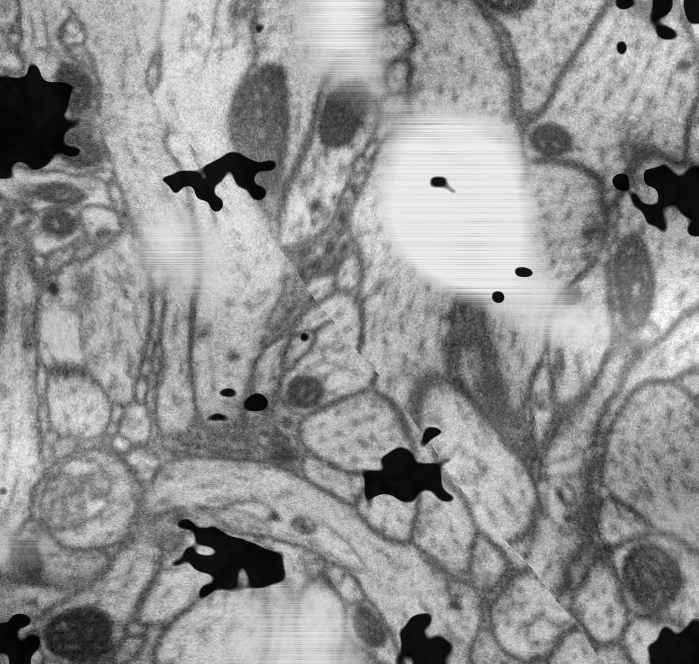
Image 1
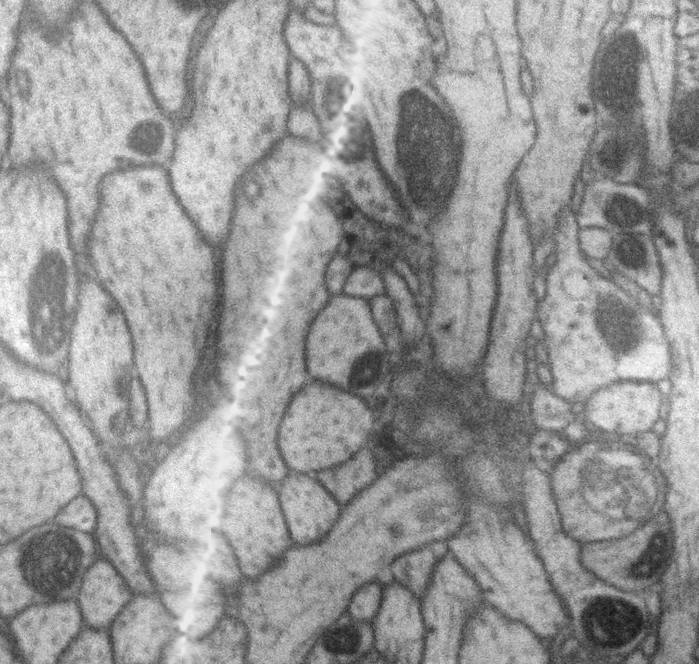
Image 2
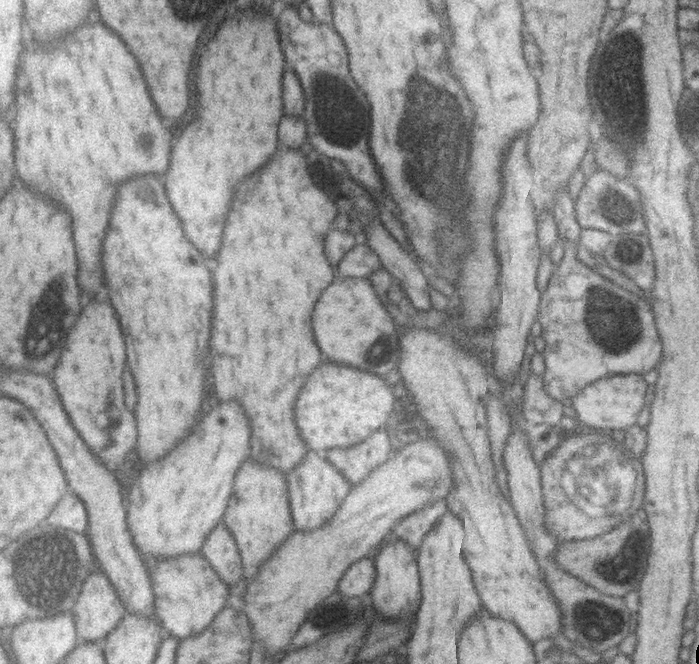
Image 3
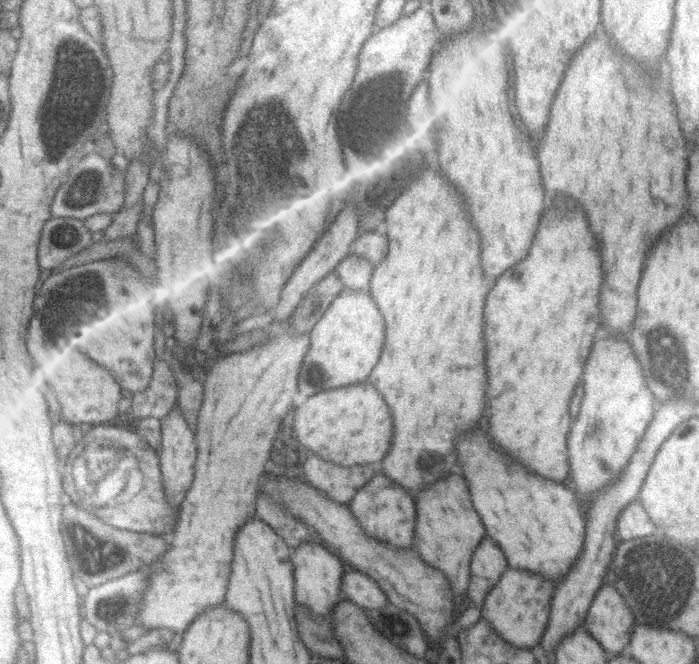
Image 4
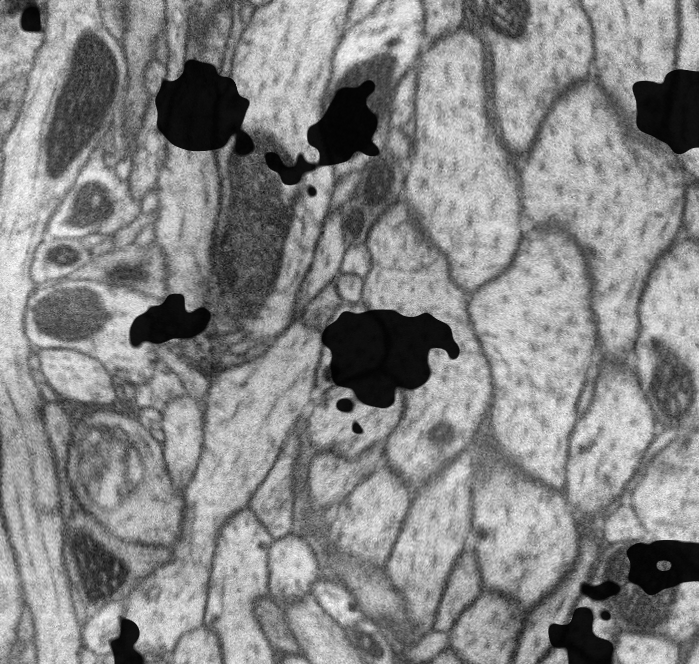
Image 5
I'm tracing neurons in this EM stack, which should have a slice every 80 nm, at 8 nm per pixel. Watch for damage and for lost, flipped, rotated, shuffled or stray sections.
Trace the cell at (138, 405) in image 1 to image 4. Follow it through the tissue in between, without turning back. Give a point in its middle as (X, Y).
(159, 398)

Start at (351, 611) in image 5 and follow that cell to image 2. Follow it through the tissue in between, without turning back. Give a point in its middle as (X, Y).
(366, 603)

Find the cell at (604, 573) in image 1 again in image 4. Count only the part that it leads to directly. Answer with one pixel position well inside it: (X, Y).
(609, 622)

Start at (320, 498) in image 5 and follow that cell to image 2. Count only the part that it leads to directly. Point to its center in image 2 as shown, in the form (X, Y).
(342, 484)

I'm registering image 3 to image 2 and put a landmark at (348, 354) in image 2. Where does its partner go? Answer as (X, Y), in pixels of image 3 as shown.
(361, 331)

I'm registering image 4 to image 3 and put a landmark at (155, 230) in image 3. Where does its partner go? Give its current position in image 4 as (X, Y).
(553, 245)

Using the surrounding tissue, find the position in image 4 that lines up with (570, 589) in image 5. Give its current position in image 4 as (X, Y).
(588, 585)

